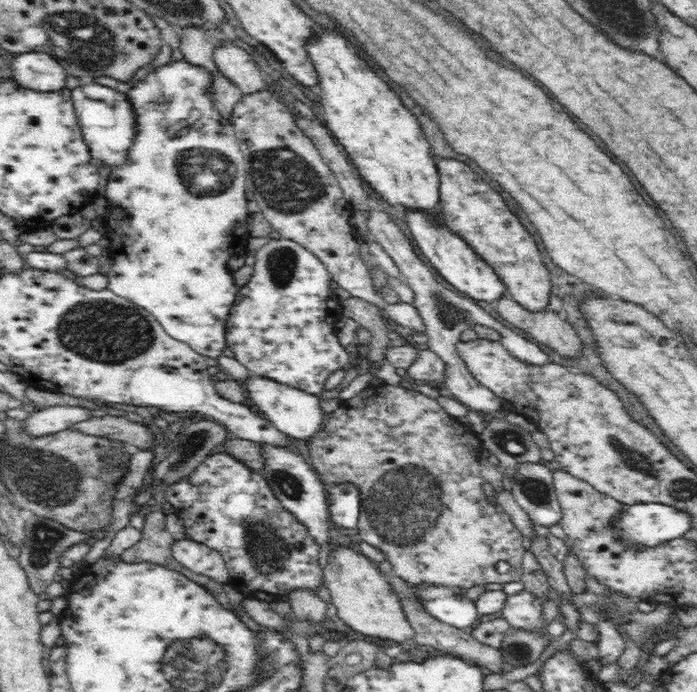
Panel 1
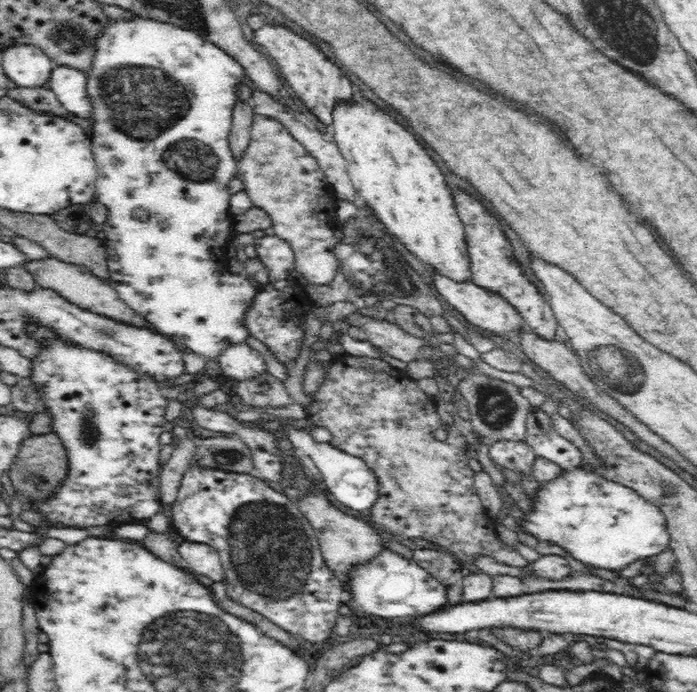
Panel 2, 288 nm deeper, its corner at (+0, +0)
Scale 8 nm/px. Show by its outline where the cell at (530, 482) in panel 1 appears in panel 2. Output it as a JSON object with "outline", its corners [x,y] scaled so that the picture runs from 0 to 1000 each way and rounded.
{"outline":[[[712,636],[703,639],[703,647],[697,650],[700,662],[706,668],[720,671],[723,676],[732,676],[743,688],[763,688],[763,671],[766,671],[766,650],[749,639],[749,636]]]}

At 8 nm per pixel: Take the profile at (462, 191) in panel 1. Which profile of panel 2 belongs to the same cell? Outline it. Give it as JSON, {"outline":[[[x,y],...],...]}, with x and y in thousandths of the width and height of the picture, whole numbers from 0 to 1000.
{"outline":[[[654,277],[654,301],[657,301],[657,309],[669,329],[669,355],[674,364],[674,390],[677,390],[680,410],[729,434],[729,439],[735,439],[746,451],[749,462],[755,462],[755,474],[763,477],[763,483],[769,483],[780,491],[795,491],[798,474],[801,474],[795,448],[786,439],[786,434],[778,431],[769,422],[769,416],[755,405],[755,396],[749,396],[746,384],[735,382],[732,353],[723,344],[717,324],[692,301],[689,292],[683,292],[680,286],[674,286],[663,277]]]}

